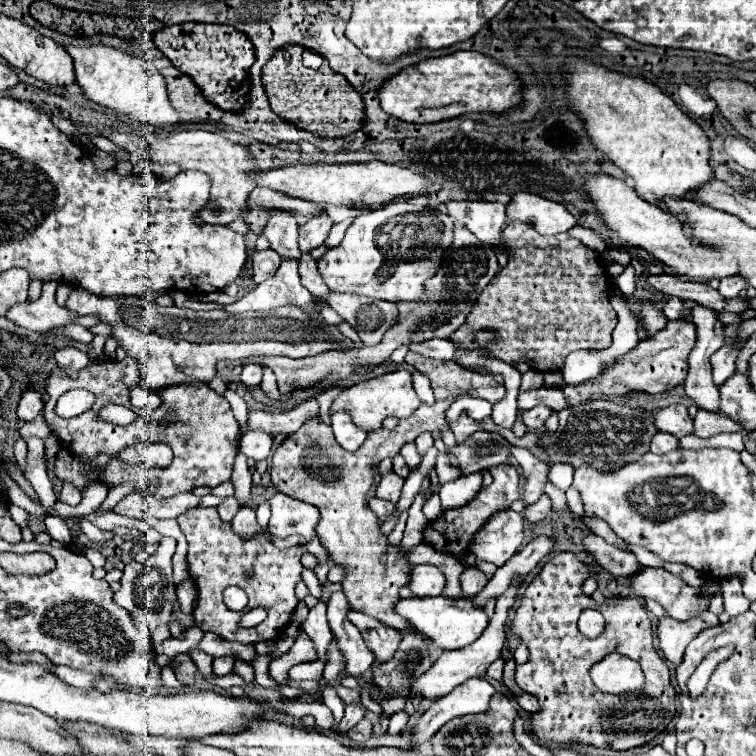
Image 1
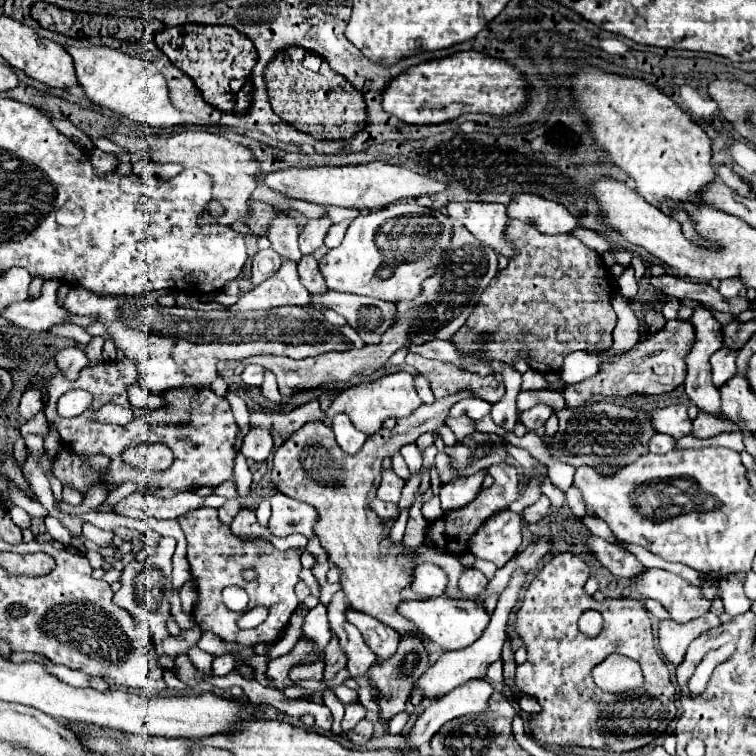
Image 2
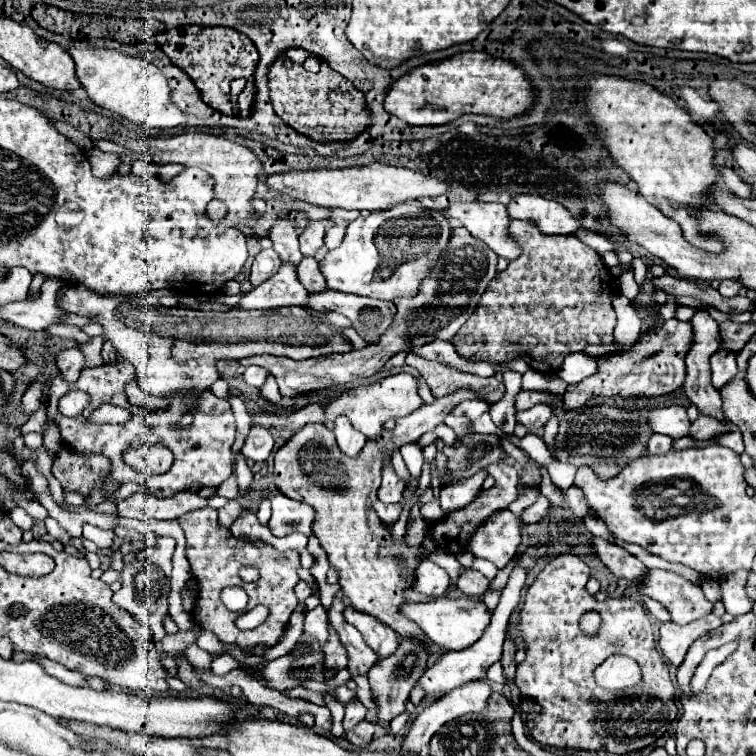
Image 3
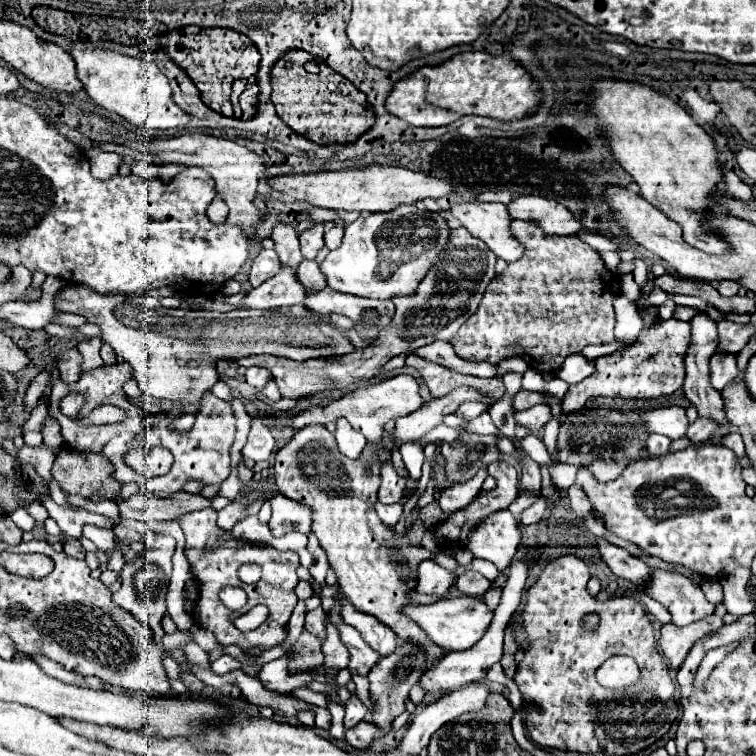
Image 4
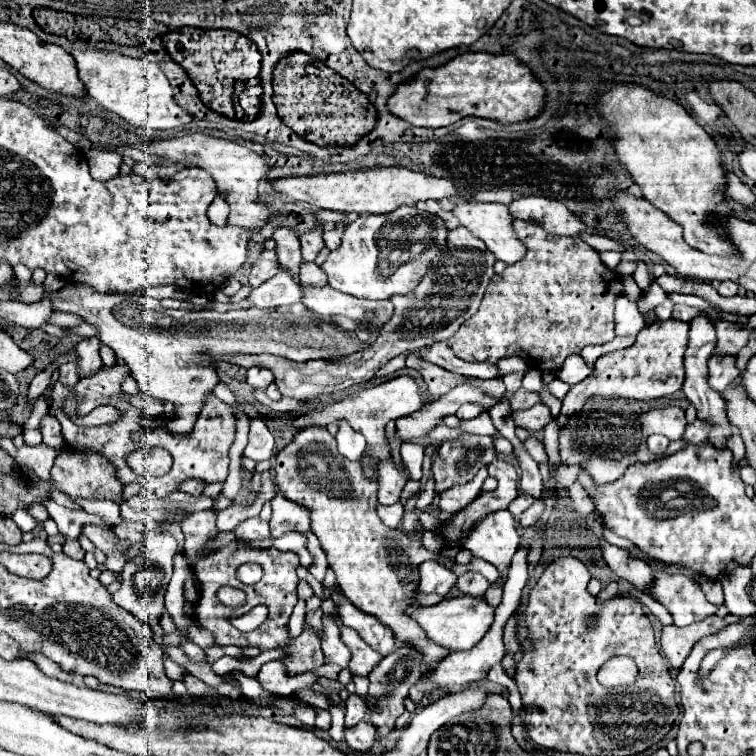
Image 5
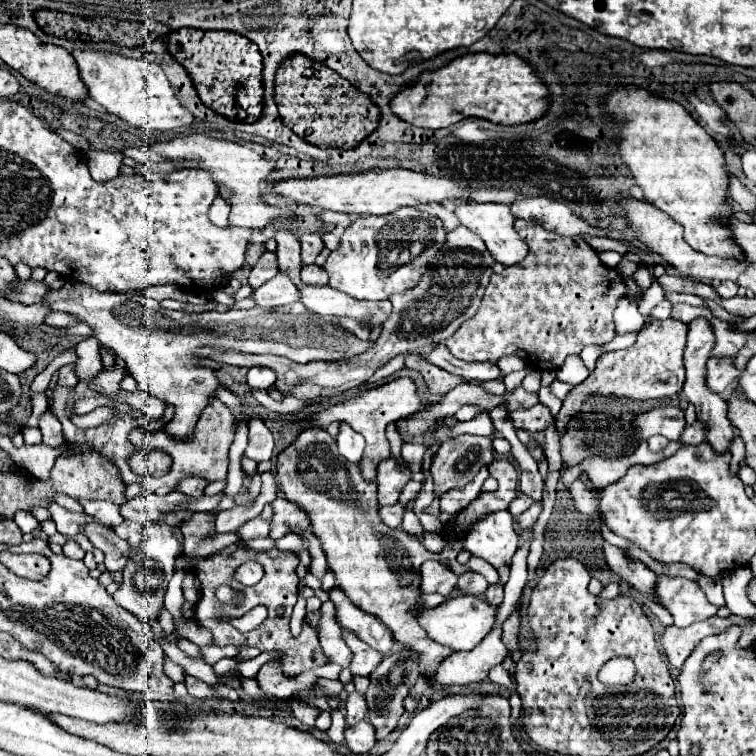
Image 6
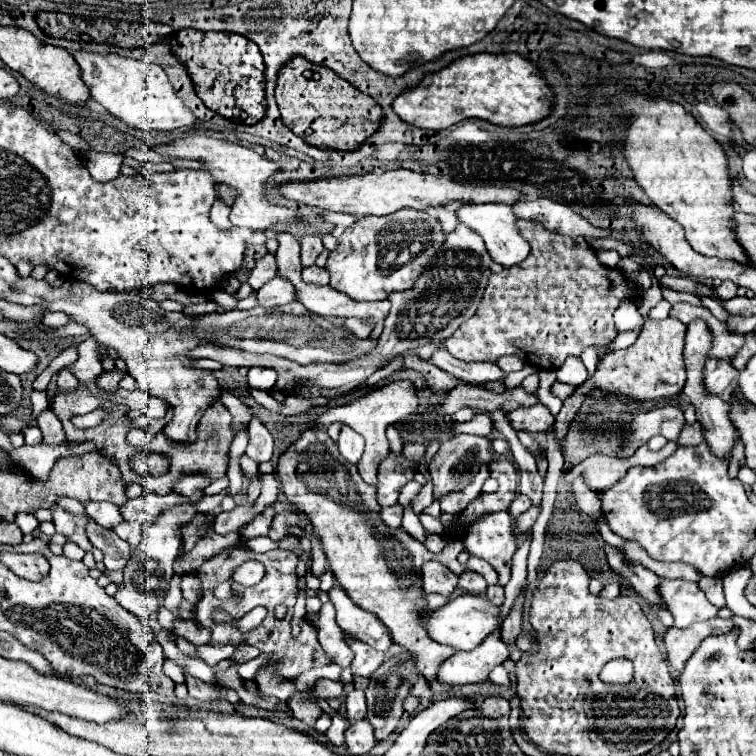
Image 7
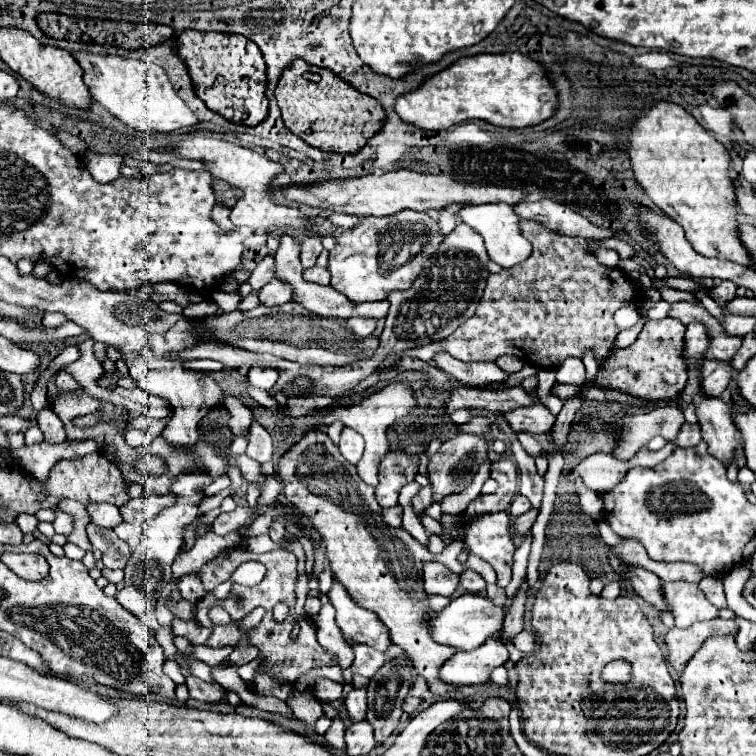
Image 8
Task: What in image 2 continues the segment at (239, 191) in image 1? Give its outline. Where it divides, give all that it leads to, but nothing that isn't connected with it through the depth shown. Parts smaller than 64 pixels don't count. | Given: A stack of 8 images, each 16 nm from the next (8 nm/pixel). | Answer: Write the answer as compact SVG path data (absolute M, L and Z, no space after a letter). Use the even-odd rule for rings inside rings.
M180 132L180 134L172 134L172 138L150 138L150 140L112 134L110 140L120 144L122 148L130 150L132 154L136 154L136 152L148 154L154 162L160 162L160 164L176 162L176 164L182 164L184 168L196 166L196 168L208 172L214 180L212 194L214 194L216 200L220 200L226 206L226 214L220 220L214 220L208 212L204 212L204 218L208 222L218 222L218 224L224 224L224 226L232 226L234 222L248 224L246 218L252 212L250 196L256 188L256 176L264 174L258 158L254 156L254 152L250 148L236 144L236 142L230 142L228 138L224 138L220 134L210 134L210 132Z

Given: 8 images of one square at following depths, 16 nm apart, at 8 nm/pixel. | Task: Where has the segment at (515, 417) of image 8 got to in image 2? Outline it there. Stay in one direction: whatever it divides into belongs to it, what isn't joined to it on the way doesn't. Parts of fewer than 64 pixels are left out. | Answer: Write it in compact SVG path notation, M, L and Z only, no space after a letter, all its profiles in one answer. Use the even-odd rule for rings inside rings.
M538 404L530 410L524 410L524 412L518 412L518 420L528 428L528 430L538 430L546 424L546 420L552 416L552 408L546 406L546 404Z

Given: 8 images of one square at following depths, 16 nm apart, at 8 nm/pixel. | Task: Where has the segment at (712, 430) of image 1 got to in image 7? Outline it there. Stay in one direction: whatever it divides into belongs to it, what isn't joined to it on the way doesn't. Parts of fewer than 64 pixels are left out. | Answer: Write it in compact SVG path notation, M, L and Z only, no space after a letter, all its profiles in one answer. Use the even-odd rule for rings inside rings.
M696 422L696 424L684 424L684 428L682 428L676 444L678 446L696 446L702 440L704 438L702 438L702 432L700 432L700 422Z

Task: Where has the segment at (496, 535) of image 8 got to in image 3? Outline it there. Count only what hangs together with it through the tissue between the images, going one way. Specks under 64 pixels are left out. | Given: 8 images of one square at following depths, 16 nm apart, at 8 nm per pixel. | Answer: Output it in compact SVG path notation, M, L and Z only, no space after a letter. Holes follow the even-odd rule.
M510 510L496 512L488 516L488 520L480 524L476 532L472 532L472 538L468 540L466 548L476 558L490 560L496 564L498 570L502 570L520 550L522 544L520 528L522 528L520 520Z

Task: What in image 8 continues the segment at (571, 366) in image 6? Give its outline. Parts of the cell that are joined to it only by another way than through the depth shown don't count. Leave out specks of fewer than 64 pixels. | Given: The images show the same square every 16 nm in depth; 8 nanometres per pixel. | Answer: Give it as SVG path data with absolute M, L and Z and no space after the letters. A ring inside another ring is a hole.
M567 358L556 368L556 382L558 384L582 384L584 376L586 376L586 370L579 358Z

